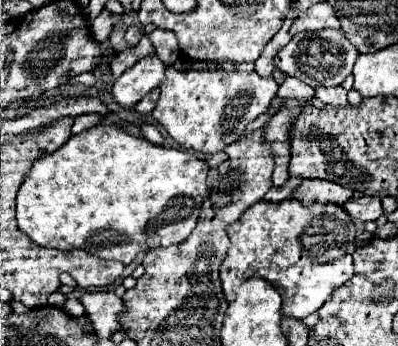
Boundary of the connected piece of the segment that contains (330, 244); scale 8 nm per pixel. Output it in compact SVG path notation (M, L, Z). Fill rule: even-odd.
M292 198L280 204L258 202L250 206L238 218L238 222L230 224L226 232L230 238L230 248L220 264L220 280L228 302L234 300L236 286L240 286L244 280L252 276L260 276L268 280L282 296L282 316L304 320L308 314L316 312L330 298L330 294L354 274L352 252L356 250L354 246L356 230L354 230L354 222L342 210L342 206L330 206L330 204L302 206L302 202L294 202Z

